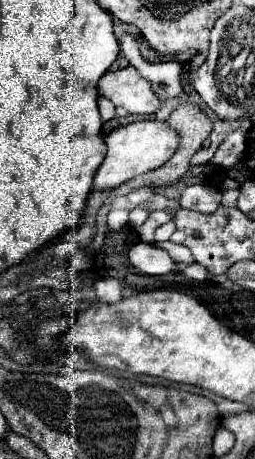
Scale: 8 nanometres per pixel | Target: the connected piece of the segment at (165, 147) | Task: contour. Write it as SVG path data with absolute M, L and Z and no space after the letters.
M138 121L138 123L128 123L124 127L114 129L110 135L106 135L106 159L98 167L94 175L94 189L96 191L106 191L114 189L138 175L144 175L152 169L162 167L176 151L178 147L178 135L162 121Z

